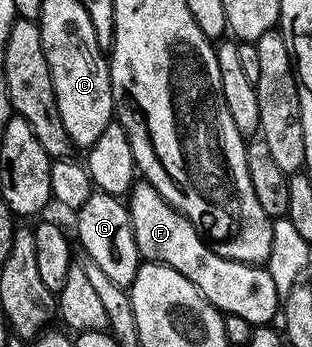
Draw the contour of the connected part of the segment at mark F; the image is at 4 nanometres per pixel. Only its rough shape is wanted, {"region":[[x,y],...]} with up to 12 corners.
{"region":[[153,185],[132,186],[140,256],[189,277],[224,316],[267,325],[266,266],[218,255]]}

